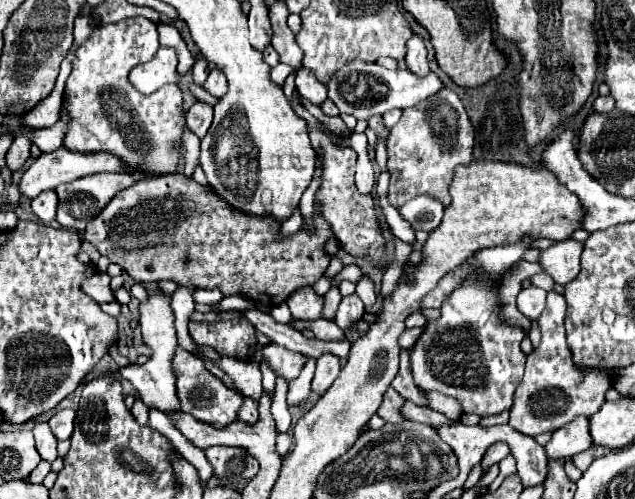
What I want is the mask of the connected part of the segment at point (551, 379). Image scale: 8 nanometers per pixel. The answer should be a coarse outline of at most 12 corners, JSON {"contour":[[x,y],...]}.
{"contour":[[548,293],[510,427],[536,437],[594,415],[612,387],[566,345],[566,301]]}

